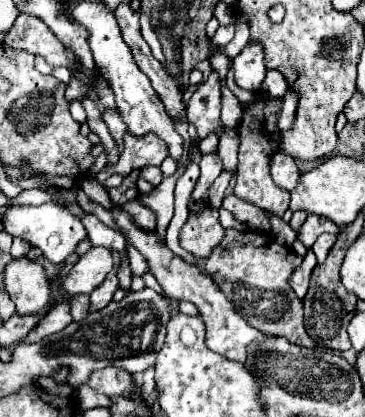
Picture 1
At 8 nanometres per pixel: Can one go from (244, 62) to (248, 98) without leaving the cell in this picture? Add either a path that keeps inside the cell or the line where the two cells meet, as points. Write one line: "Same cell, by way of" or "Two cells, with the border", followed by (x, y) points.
Two cells, with the border (232, 65), (233, 69), (235, 69), (233, 77), (235, 83), (237, 84), (237, 87), (240, 87), (241, 89), (250, 92), (259, 93)

